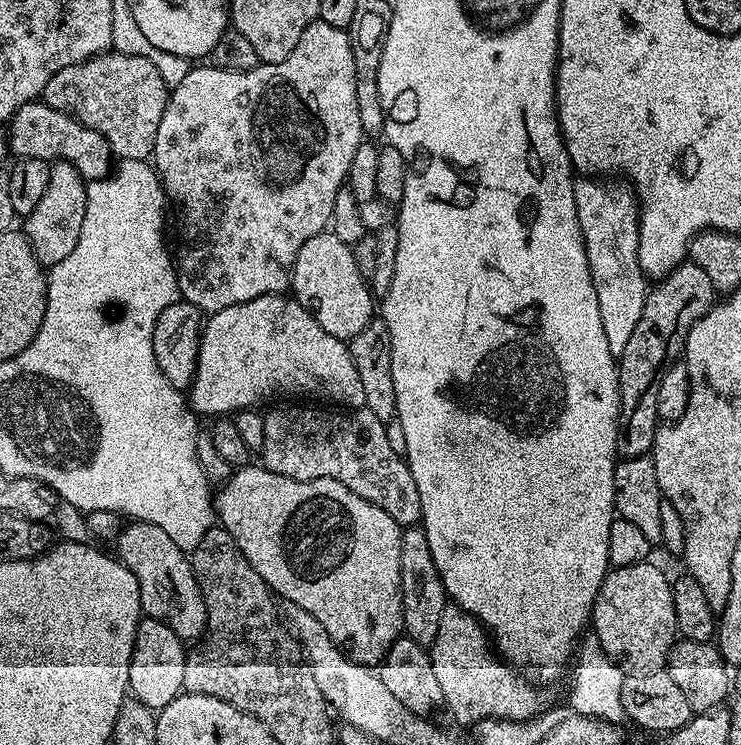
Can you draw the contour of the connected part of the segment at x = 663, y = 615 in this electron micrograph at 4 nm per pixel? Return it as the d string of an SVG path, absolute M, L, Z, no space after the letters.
M653 562L612 568L604 575L602 586L596 592L592 607L591 631L596 633L602 650L629 676L659 672L667 665L668 652L678 639L674 618L672 580Z

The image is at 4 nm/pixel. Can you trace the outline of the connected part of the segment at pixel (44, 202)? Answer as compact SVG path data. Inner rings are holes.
M65 160L55 161L50 167L50 182L46 182L46 190L34 206L34 210L23 221L22 231L32 243L32 252L38 262L51 266L62 262L74 246L78 246L78 238L82 234L82 218L86 218L86 190L88 184L78 174L74 166Z

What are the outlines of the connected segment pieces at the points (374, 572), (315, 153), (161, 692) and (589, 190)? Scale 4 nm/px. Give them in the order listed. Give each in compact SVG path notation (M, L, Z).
M245 466L233 471L232 475L219 485L214 496L214 512L218 517L219 527L225 528L234 538L238 550L258 570L258 574L265 580L269 588L281 601L288 604L296 604L307 614L312 614L325 627L326 633L341 649L345 656L354 663L365 666L379 665L390 646L402 635L404 627L404 607L402 606L402 590L400 589L400 533L402 525L394 522L386 510L382 510L377 504L366 502L366 498L358 498L354 490L346 490L342 482L334 482L334 478L318 478L317 480L295 480L286 478L282 474L274 474L269 468L263 466Z
M317 18L310 26L306 26L290 58L277 64L259 64L254 70L245 72L218 70L211 66L198 67L200 66L192 66L186 78L171 89L168 105L162 114L162 122L158 122L158 134L152 156L155 170L164 185L165 197L171 203L173 200L180 211L180 253L175 253L174 267L176 280L180 283L181 297L195 308L199 308L201 313L211 314L226 310L226 306L238 306L254 298L283 293L291 285L292 267L298 258L298 250L302 250L302 246L306 246L306 242L310 242L314 234L329 227L334 198L338 198L338 190L345 187L350 162L354 158L354 150L358 150L362 142L362 133L358 122L354 50L350 46L347 31L338 26L330 26L330 22L322 22Z
M141 619L134 634L134 650L130 658L128 691L131 699L142 702L142 706L159 710L170 706L174 698L185 691L186 644L170 626L157 620Z
M596 178L577 179L574 183L574 206L578 210L578 226L582 230L582 238L586 246L586 262L590 262L590 278L598 294L602 330L606 334L606 343L610 345L613 356L618 358L622 350L626 350L626 342L630 342L630 334L634 334L634 326L638 326L638 318L642 318L644 300L650 291L650 284L647 284L649 281L646 279L646 273L638 262L640 209L637 197L631 191L615 192L610 185L600 183L604 182Z

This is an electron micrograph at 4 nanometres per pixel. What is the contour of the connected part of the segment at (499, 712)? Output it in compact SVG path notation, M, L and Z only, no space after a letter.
M446 606L442 610L430 655L444 704L452 707L452 716L460 724L472 726L481 720L493 718L526 721L545 711L546 703L539 692L541 689L527 675L520 673L519 676L516 673L519 671L513 665L494 655L484 625L461 608Z

